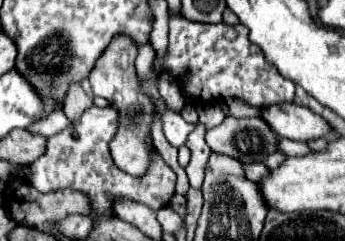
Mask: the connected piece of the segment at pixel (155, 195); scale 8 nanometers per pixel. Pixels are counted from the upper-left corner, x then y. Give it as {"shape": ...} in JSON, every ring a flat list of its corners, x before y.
{"shape":[[88,108,78,120,70,122,62,132,46,138,46,150,36,162,32,162,30,184,40,192,52,192,60,188,74,188,92,198,96,214,112,214,112,198,130,198,144,202,152,210,160,210,174,196,176,174,166,162,154,152,154,160,142,178,132,178,116,168,110,158,108,142,116,132,118,112,114,108]]}

